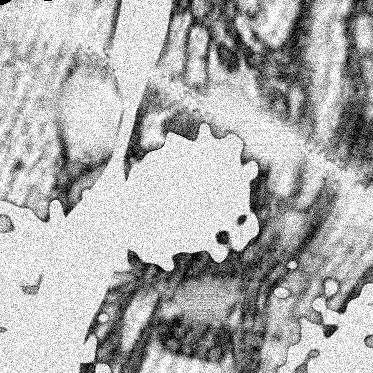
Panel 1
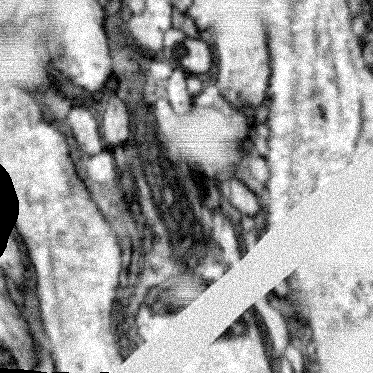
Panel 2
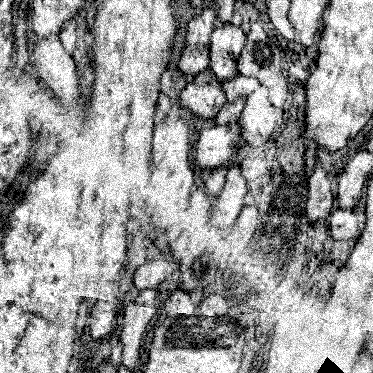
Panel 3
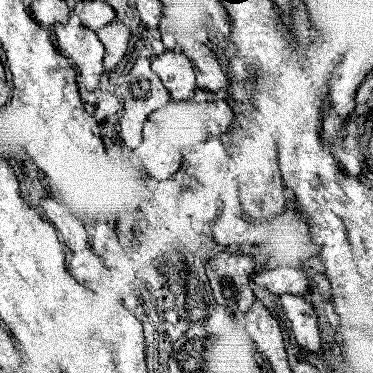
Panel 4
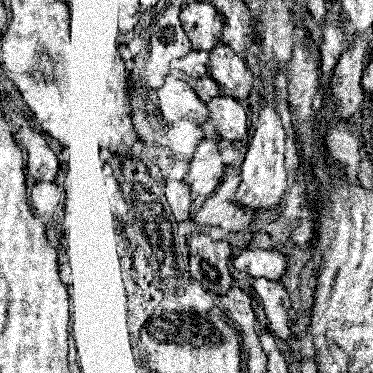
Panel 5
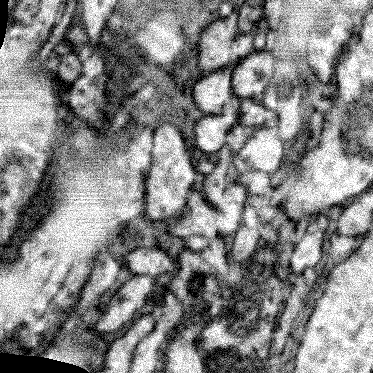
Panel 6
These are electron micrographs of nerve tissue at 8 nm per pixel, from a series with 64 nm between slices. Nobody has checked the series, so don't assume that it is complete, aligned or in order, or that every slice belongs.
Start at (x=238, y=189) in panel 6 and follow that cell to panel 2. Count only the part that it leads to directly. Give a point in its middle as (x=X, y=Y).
(x=181, y=101)

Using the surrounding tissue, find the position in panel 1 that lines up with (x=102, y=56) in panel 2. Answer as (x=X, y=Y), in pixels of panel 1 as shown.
(x=310, y=113)

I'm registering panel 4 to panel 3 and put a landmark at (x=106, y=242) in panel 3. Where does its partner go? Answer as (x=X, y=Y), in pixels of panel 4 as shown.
(x=328, y=243)

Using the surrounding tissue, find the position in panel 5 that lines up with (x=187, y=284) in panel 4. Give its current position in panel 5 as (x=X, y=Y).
(x=167, y=255)

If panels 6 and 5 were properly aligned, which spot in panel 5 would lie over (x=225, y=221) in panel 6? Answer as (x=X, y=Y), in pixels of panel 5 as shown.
(x=208, y=177)

